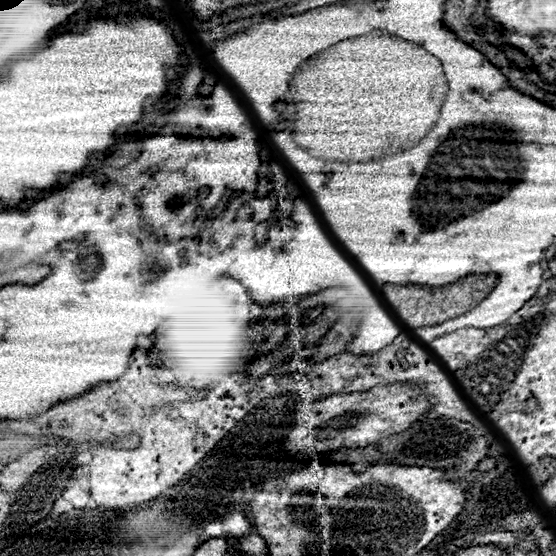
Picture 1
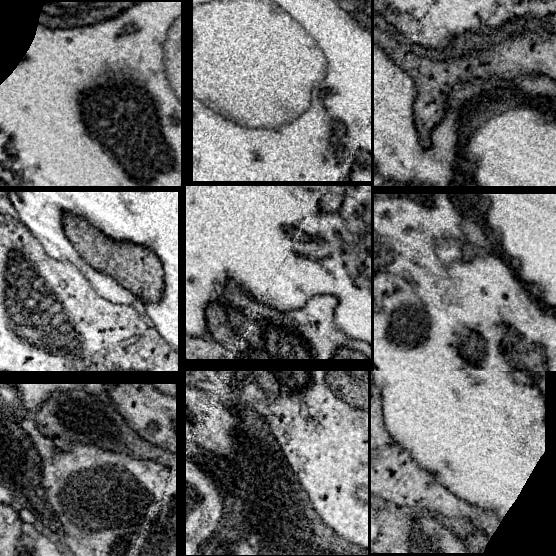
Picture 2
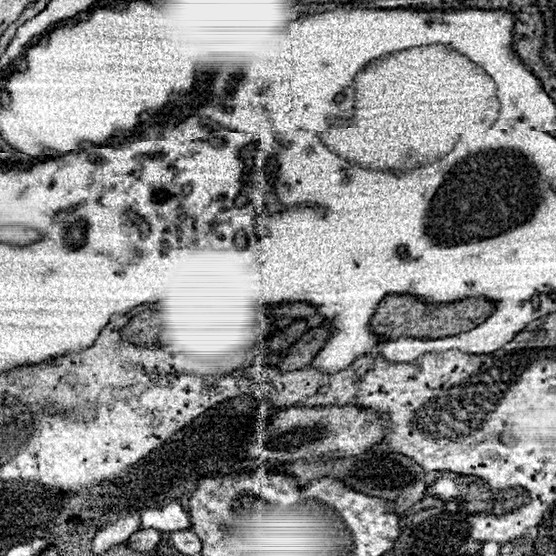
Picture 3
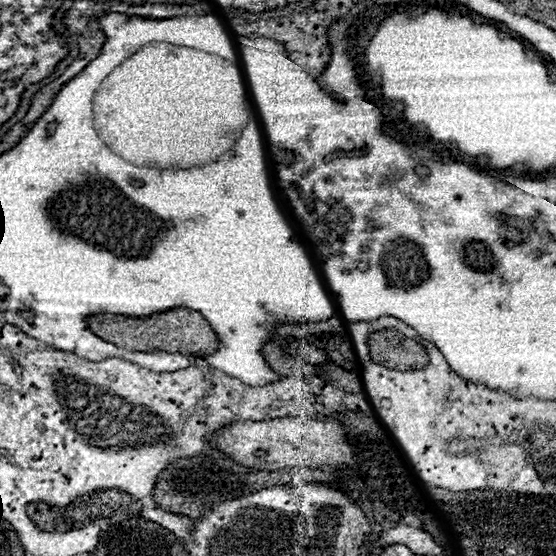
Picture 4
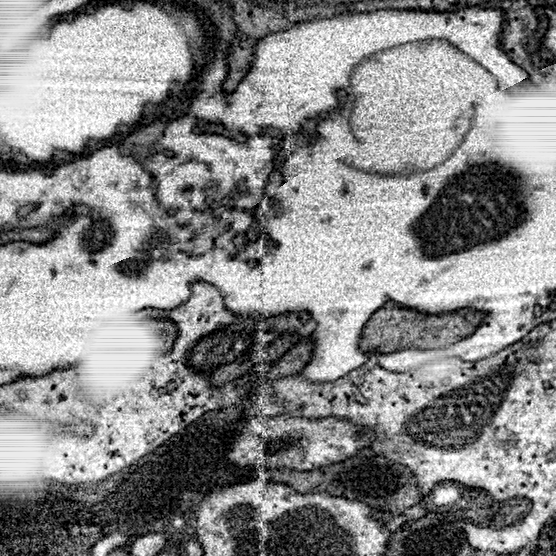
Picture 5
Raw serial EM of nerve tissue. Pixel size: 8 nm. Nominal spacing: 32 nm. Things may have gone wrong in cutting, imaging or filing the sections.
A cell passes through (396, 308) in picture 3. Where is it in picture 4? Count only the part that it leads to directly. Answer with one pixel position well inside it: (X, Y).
(183, 331)

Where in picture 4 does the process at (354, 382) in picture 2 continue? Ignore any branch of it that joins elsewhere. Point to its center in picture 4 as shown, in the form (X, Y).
(389, 349)

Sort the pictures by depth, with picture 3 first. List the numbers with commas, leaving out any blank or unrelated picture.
3, 1, 5, 2, 4

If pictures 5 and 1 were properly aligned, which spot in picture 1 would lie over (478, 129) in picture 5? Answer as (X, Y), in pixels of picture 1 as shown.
(455, 98)

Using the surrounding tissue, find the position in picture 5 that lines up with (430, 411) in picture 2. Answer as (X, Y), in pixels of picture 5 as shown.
(54, 327)

